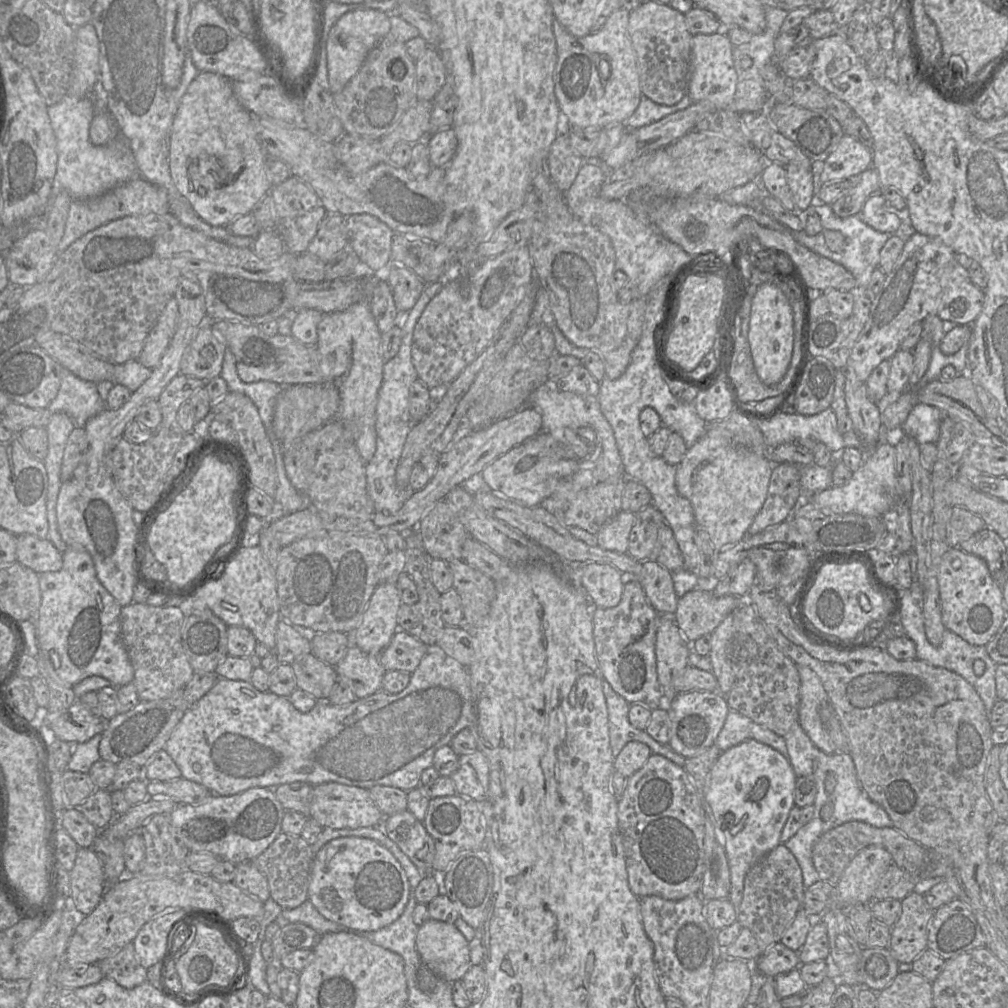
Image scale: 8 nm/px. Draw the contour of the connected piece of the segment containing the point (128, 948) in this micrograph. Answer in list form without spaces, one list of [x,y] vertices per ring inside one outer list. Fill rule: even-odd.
[[[131,943],[104,958],[99,964],[103,977],[124,988],[133,988],[147,981],[148,968],[138,962]]]

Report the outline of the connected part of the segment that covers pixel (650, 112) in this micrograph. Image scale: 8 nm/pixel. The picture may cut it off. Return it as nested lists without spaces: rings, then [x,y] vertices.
[[[685,95],[678,103],[672,106],[657,104],[649,98],[642,96],[637,109],[622,125],[626,129],[638,129],[657,122],[679,110],[683,110],[692,103],[693,101],[688,95]]]

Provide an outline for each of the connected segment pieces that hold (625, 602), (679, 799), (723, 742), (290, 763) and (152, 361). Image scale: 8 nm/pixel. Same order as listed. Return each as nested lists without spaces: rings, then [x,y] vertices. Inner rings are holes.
[[[627,576],[619,604],[611,608],[593,608],[593,637],[599,667],[611,688],[630,704],[643,704],[652,710],[666,702],[663,687],[658,681],[656,668],[656,633],[659,613],[649,603],[645,591],[635,576]]]
[[[652,754],[641,769],[627,778],[627,785],[618,797],[618,823],[629,886],[638,898],[659,896],[681,900],[699,895],[704,878],[705,849],[716,842],[716,837],[710,807],[683,766]]]
[[[730,710],[714,745],[723,752],[747,740],[755,740],[768,745],[788,759],[784,737]]]
[[[437,645],[428,647],[428,652],[411,673],[409,684],[401,692],[378,691],[344,706],[335,706],[329,699],[319,699],[306,713],[297,710],[287,697],[259,691],[250,681],[219,678],[203,697],[190,705],[163,750],[179,767],[182,777],[221,796],[239,794],[255,787],[274,789],[293,782],[313,786],[336,782],[365,789],[389,786],[413,790],[419,787],[422,772],[432,767],[435,752],[448,746],[458,732],[473,722],[467,668]]]
[[[172,298],[147,336],[144,347],[136,359],[146,368],[154,369],[159,365],[174,335],[178,314],[178,303]]]

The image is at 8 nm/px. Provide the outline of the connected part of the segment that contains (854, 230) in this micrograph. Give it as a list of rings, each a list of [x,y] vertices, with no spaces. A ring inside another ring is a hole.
[[[816,202],[805,211],[815,212],[819,216],[822,229],[814,236],[808,235],[803,230],[793,232],[795,239],[806,248],[845,267],[855,277],[858,287],[866,287],[873,271],[879,265],[881,249],[894,233],[873,229],[862,220],[860,215],[840,218],[833,212],[830,205],[823,203]]]

